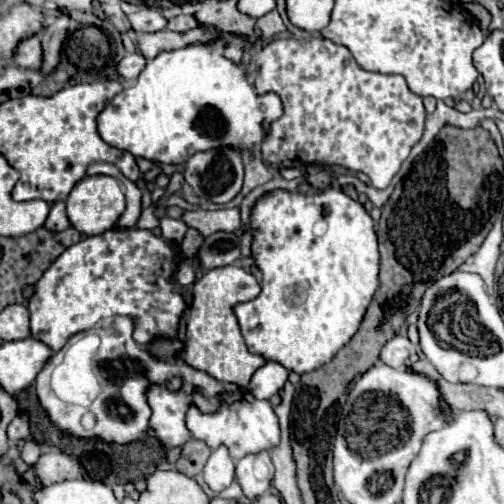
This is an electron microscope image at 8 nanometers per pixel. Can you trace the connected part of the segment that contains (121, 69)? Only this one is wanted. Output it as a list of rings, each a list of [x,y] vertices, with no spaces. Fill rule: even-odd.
[[[138,52],[126,54],[118,64],[118,74],[124,80],[134,80],[144,70],[144,64],[146,64],[146,58],[142,54],[138,54]]]

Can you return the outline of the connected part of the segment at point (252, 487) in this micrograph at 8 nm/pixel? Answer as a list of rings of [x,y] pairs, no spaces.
[[[268,452],[248,454],[236,462],[236,480],[242,488],[242,494],[250,500],[268,492],[274,476],[274,464]]]

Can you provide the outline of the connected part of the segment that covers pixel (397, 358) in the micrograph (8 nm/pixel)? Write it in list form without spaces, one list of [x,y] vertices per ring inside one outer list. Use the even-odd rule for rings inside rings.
[[[394,336],[386,346],[382,348],[380,360],[392,368],[402,368],[408,360],[408,350],[410,350],[410,340],[404,336]]]

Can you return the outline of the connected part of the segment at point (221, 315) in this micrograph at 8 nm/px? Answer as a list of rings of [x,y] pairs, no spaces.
[[[234,264],[212,268],[198,282],[194,282],[192,294],[194,294],[194,300],[188,310],[188,320],[186,320],[184,362],[196,370],[202,370],[214,376],[220,382],[234,382],[238,386],[246,386],[252,374],[266,360],[262,356],[248,352],[232,308],[234,304],[254,300],[260,294],[258,280]]]

